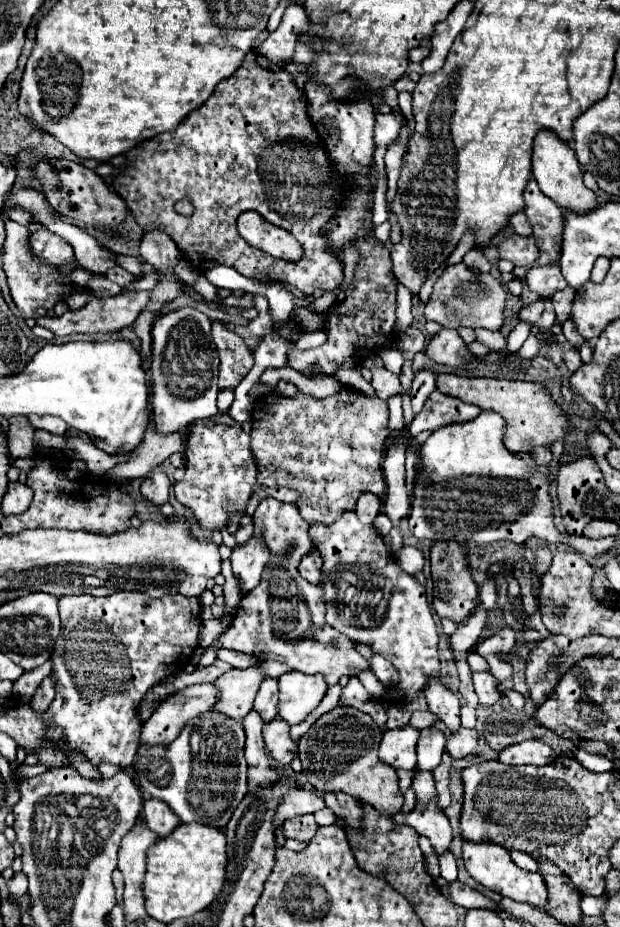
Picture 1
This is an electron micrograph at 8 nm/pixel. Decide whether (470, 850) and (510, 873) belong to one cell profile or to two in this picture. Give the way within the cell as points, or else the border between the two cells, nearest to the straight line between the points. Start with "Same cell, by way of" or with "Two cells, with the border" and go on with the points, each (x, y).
Same cell, by way of (491, 862)

